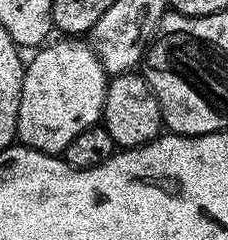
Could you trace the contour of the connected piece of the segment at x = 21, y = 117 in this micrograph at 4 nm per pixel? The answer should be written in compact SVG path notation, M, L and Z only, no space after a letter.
M64 36L57 40L49 41L47 44L39 47L35 51L36 54L31 59L27 59L24 68L24 79L22 80L22 96L20 97L20 103L18 104L18 124L16 125L16 138L19 145L28 146L31 150L37 150L43 154L54 154L57 156L63 155L64 149L70 144L70 140L74 140L74 136L79 136L80 133L86 132L86 128L97 125L104 117L104 101L106 100L106 92L108 91L108 84L110 81L110 75L107 70L104 69L104 65L100 63L100 57L96 54L96 51L92 48L87 41L81 40L76 36Z

